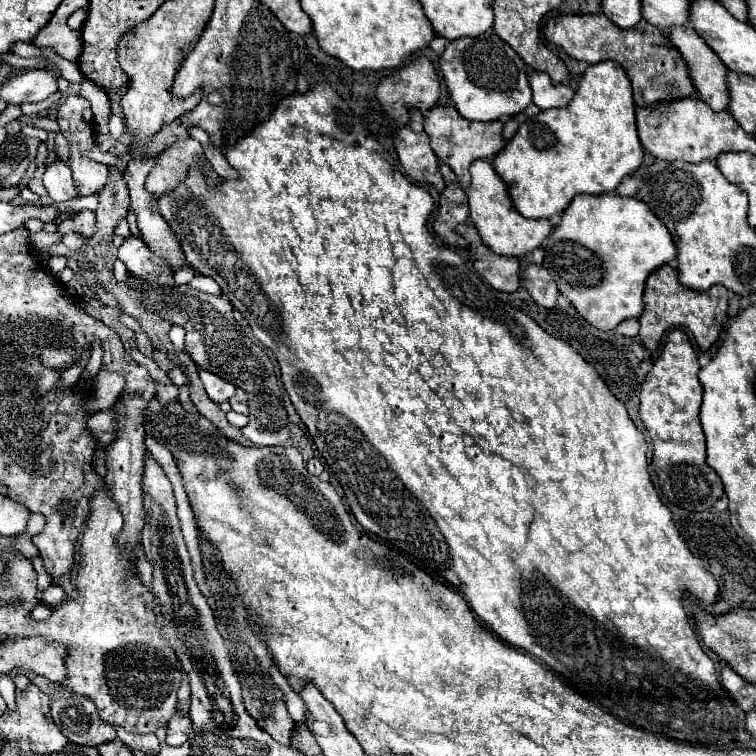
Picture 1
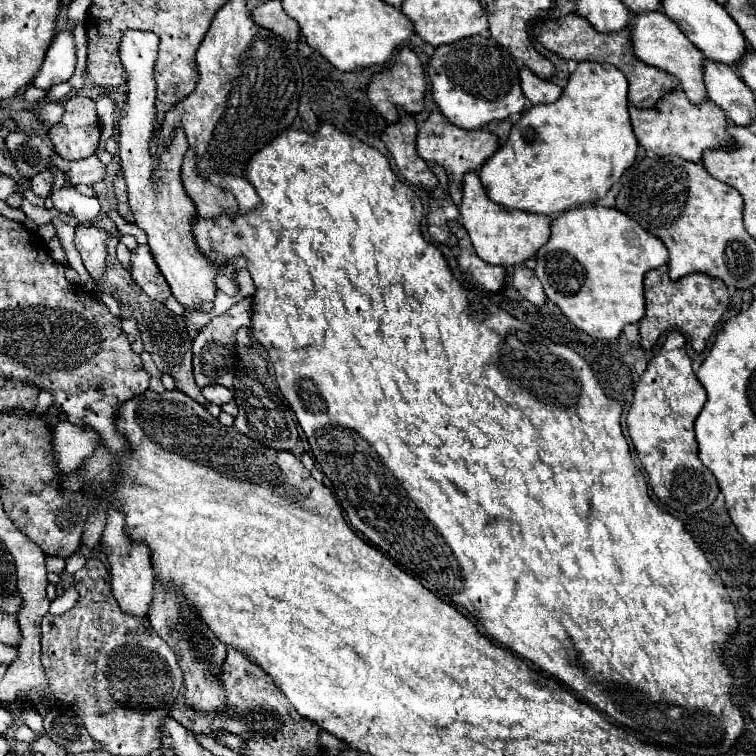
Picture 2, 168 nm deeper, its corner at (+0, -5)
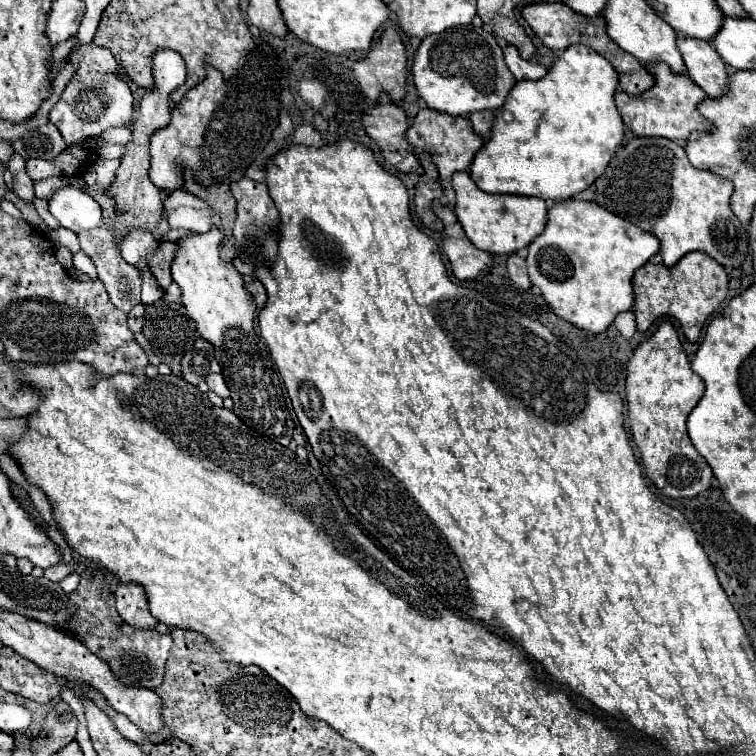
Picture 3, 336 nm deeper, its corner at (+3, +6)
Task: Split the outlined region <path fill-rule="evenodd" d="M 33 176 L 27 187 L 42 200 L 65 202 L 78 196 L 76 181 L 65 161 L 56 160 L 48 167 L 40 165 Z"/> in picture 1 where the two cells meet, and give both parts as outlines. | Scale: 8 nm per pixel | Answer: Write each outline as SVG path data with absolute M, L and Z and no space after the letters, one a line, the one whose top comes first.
M56 160L48 167L45 166L43 184L50 202L65 202L78 196L76 181L65 161Z
M40 165L37 167L34 177L28 181L28 189L32 191L33 193L36 193L41 197L42 200L48 199L48 192L46 192L46 189L43 184L43 174L45 173L45 165Z

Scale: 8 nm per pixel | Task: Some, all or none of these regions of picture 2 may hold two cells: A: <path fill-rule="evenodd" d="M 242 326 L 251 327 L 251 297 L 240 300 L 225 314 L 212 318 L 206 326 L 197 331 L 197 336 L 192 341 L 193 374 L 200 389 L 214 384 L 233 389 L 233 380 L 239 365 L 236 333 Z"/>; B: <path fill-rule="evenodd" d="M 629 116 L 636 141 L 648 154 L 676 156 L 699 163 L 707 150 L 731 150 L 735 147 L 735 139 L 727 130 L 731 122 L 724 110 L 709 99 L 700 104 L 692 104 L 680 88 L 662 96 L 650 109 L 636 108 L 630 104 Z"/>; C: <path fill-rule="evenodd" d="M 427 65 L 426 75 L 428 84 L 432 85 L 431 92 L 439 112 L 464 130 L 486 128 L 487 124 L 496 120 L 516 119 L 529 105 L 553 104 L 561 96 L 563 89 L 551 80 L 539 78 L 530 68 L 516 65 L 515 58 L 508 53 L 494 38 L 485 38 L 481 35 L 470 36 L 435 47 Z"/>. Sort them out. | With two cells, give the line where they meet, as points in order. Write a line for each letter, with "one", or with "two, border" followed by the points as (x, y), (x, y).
A: one
B: one
C: two, border (519, 68), (521, 92), (529, 104)

